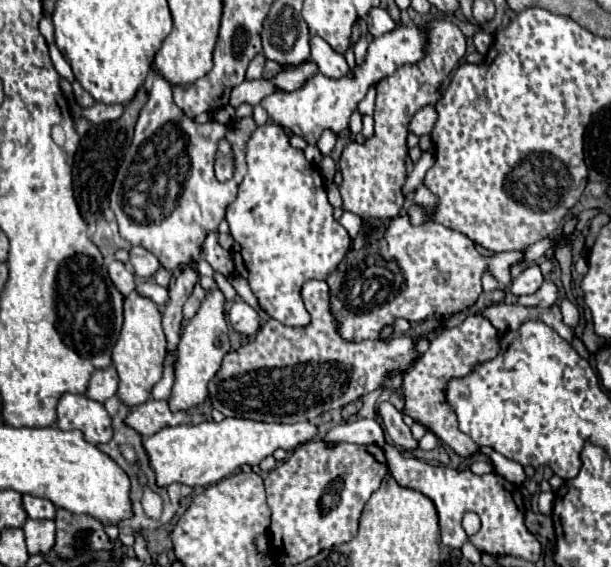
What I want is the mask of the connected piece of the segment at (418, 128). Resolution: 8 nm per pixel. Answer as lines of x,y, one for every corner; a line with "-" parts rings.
424,106
422,110
418,110
410,124
408,124
408,132
416,134
416,136
424,136
424,134
430,134
430,128
434,128
434,120
436,120
436,112
434,112
434,106

